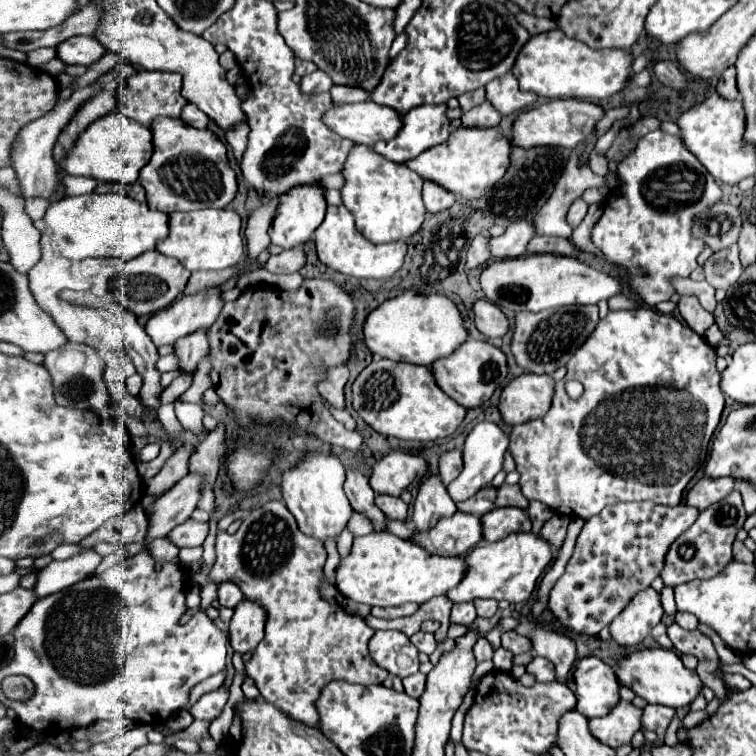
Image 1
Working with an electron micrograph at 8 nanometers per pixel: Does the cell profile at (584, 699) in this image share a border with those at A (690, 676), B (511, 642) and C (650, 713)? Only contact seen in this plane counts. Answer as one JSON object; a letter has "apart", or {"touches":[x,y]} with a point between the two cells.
{"A":{"touches":[616,677]},"B":"apart","C":"apart"}

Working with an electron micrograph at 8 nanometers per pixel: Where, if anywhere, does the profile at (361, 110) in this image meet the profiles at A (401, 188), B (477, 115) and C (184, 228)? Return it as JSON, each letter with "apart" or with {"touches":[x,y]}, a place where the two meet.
{"A":{"touches":[363,145]},"B":"apart","C":"apart"}

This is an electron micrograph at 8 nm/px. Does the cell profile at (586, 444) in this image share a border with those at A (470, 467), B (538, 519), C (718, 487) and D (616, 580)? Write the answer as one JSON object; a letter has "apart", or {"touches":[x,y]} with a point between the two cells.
{"A":{"touches":[509,443]},"B":{"touches":[544,505]},"C":{"touches":[686,489]},"D":{"touches":[633,501]}}

